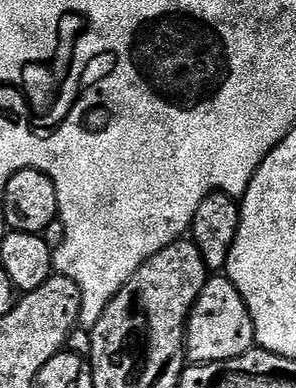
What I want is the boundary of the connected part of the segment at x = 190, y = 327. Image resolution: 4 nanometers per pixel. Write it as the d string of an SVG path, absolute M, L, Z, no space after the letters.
M210 275L185 325L185 355L190 365L214 364L235 358L254 347L251 314L229 277Z

